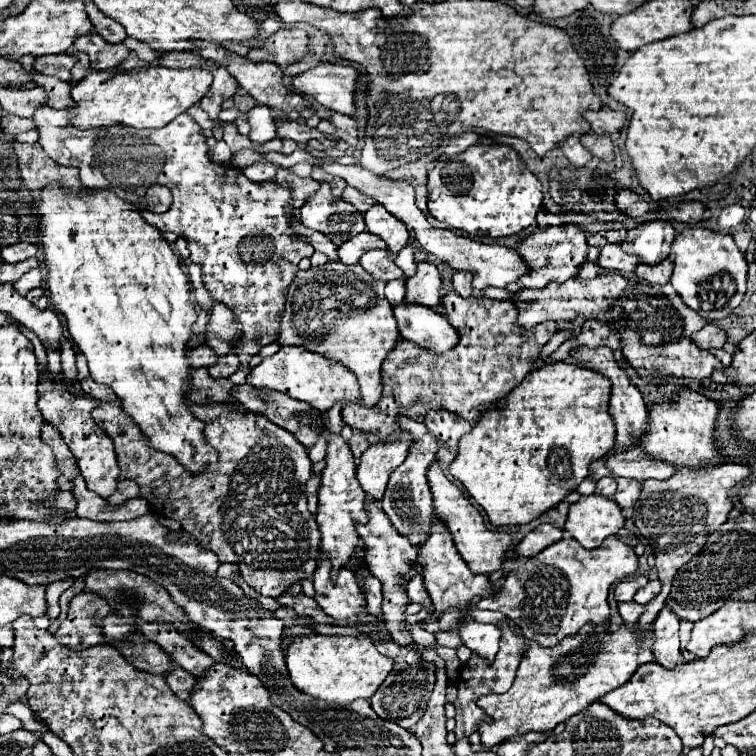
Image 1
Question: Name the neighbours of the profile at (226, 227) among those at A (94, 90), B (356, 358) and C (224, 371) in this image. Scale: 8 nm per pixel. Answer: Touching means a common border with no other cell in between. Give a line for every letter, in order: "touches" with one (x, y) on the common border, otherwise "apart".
A: touches (119, 124)
B: touches (284, 304)
C: touches (237, 357)

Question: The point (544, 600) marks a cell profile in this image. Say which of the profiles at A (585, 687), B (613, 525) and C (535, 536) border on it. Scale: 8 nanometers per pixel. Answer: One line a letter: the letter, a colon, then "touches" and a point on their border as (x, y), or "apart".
A: touches (556, 643)
B: touches (586, 547)
C: touches (544, 547)

